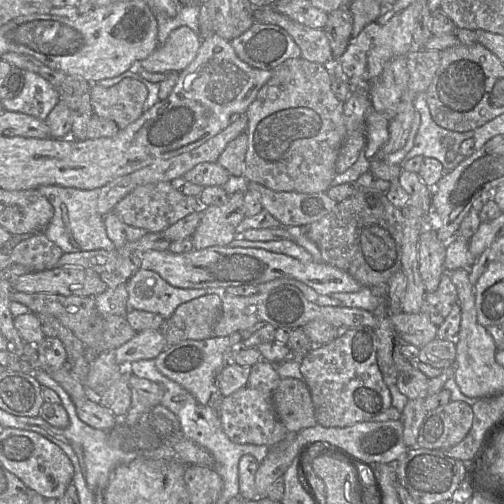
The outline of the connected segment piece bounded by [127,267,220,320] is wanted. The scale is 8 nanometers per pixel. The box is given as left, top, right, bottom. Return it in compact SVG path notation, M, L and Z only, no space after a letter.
M141 267L130 279L128 283L128 310L136 309L160 314L168 320L175 312L177 307L185 302L199 298L201 296L220 293L211 289L191 289L178 288L170 285L158 273Z

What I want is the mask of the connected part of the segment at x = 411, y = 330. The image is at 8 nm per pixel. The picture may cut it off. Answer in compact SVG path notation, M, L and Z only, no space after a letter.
M402 311L390 312L391 323L403 343L412 344L419 349L437 338L437 326L426 313L408 314Z

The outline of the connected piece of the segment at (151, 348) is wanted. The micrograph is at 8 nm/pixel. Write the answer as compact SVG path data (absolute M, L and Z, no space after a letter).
M143 330L116 349L115 359L126 369L132 362L156 359L166 347L167 342L163 330Z

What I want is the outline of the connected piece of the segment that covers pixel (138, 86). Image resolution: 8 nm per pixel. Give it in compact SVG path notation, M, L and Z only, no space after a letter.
M124 78L111 87L90 83L93 113L114 121L119 129L135 122L144 113L148 90L144 83L134 78Z

